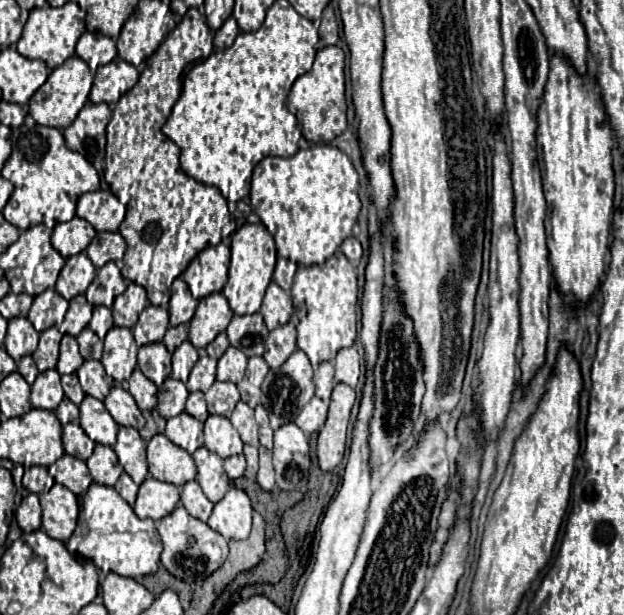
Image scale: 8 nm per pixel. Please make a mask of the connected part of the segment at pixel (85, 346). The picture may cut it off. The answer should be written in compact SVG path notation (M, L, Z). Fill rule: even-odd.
M85 328L79 336L77 336L77 342L79 342L79 350L83 354L85 360L99 360L101 354L103 354L103 342L99 338L95 338L95 332L91 328Z

